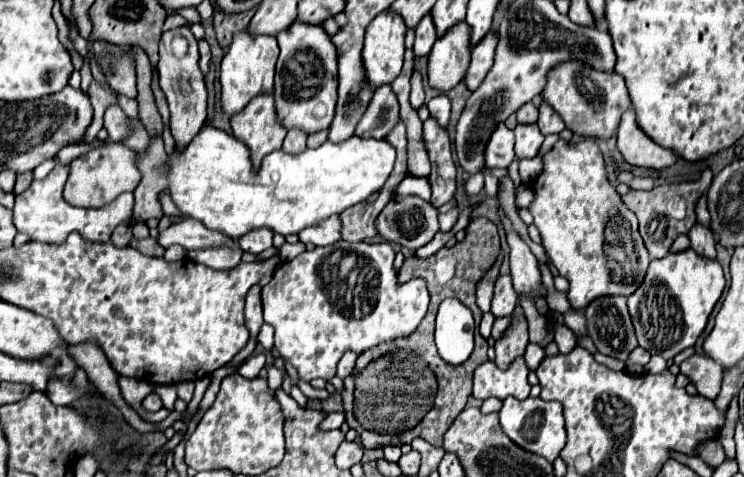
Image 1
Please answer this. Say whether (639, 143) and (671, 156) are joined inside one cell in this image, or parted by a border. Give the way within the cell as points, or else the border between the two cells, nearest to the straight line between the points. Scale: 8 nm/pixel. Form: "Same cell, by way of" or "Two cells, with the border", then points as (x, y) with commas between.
Same cell, by way of (655, 147)

